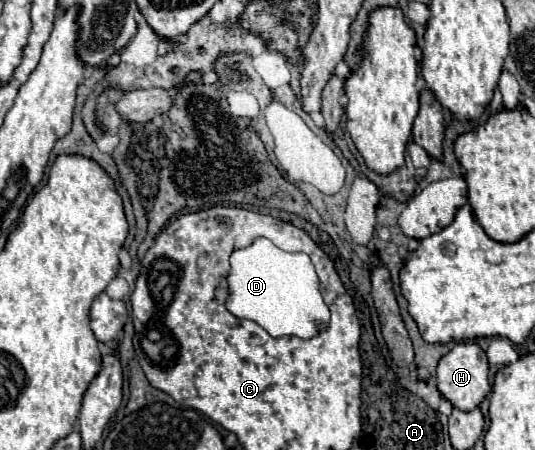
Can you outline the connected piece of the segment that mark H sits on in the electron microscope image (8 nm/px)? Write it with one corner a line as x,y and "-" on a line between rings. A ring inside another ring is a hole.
473,341
455,343
455,347
439,359
439,365
437,365
437,387
439,387
441,395
447,401
453,403
453,407
457,407
461,411
475,409
485,399
485,395
491,391
491,385
489,385
489,363
487,363
485,351

